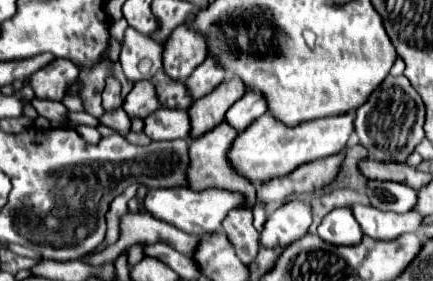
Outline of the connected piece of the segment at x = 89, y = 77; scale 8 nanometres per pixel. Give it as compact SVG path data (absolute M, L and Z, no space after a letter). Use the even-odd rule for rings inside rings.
M99 62L99 66L95 64L95 66L89 68L89 70L85 68L85 70L79 74L79 80L83 80L83 96L81 96L81 100L83 100L83 104L85 104L85 110L87 110L89 114L93 114L95 118L99 118L99 116L105 114L105 110L103 110L103 106L101 106L101 92L103 92L103 88L105 88L107 72L115 72L115 76L119 78L122 86L122 98L125 98L129 90L133 88L133 82L129 82L129 80L125 78L125 74L119 64L113 64L113 66L111 66L109 62Z

